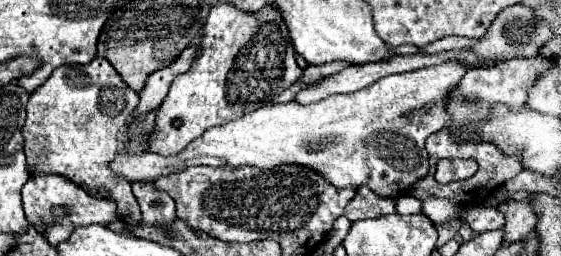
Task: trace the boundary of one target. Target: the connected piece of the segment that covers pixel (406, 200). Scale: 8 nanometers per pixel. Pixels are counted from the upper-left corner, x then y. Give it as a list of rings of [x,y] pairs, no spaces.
[[[402,195],[396,199],[396,210],[400,215],[421,214],[421,202],[410,195]]]

